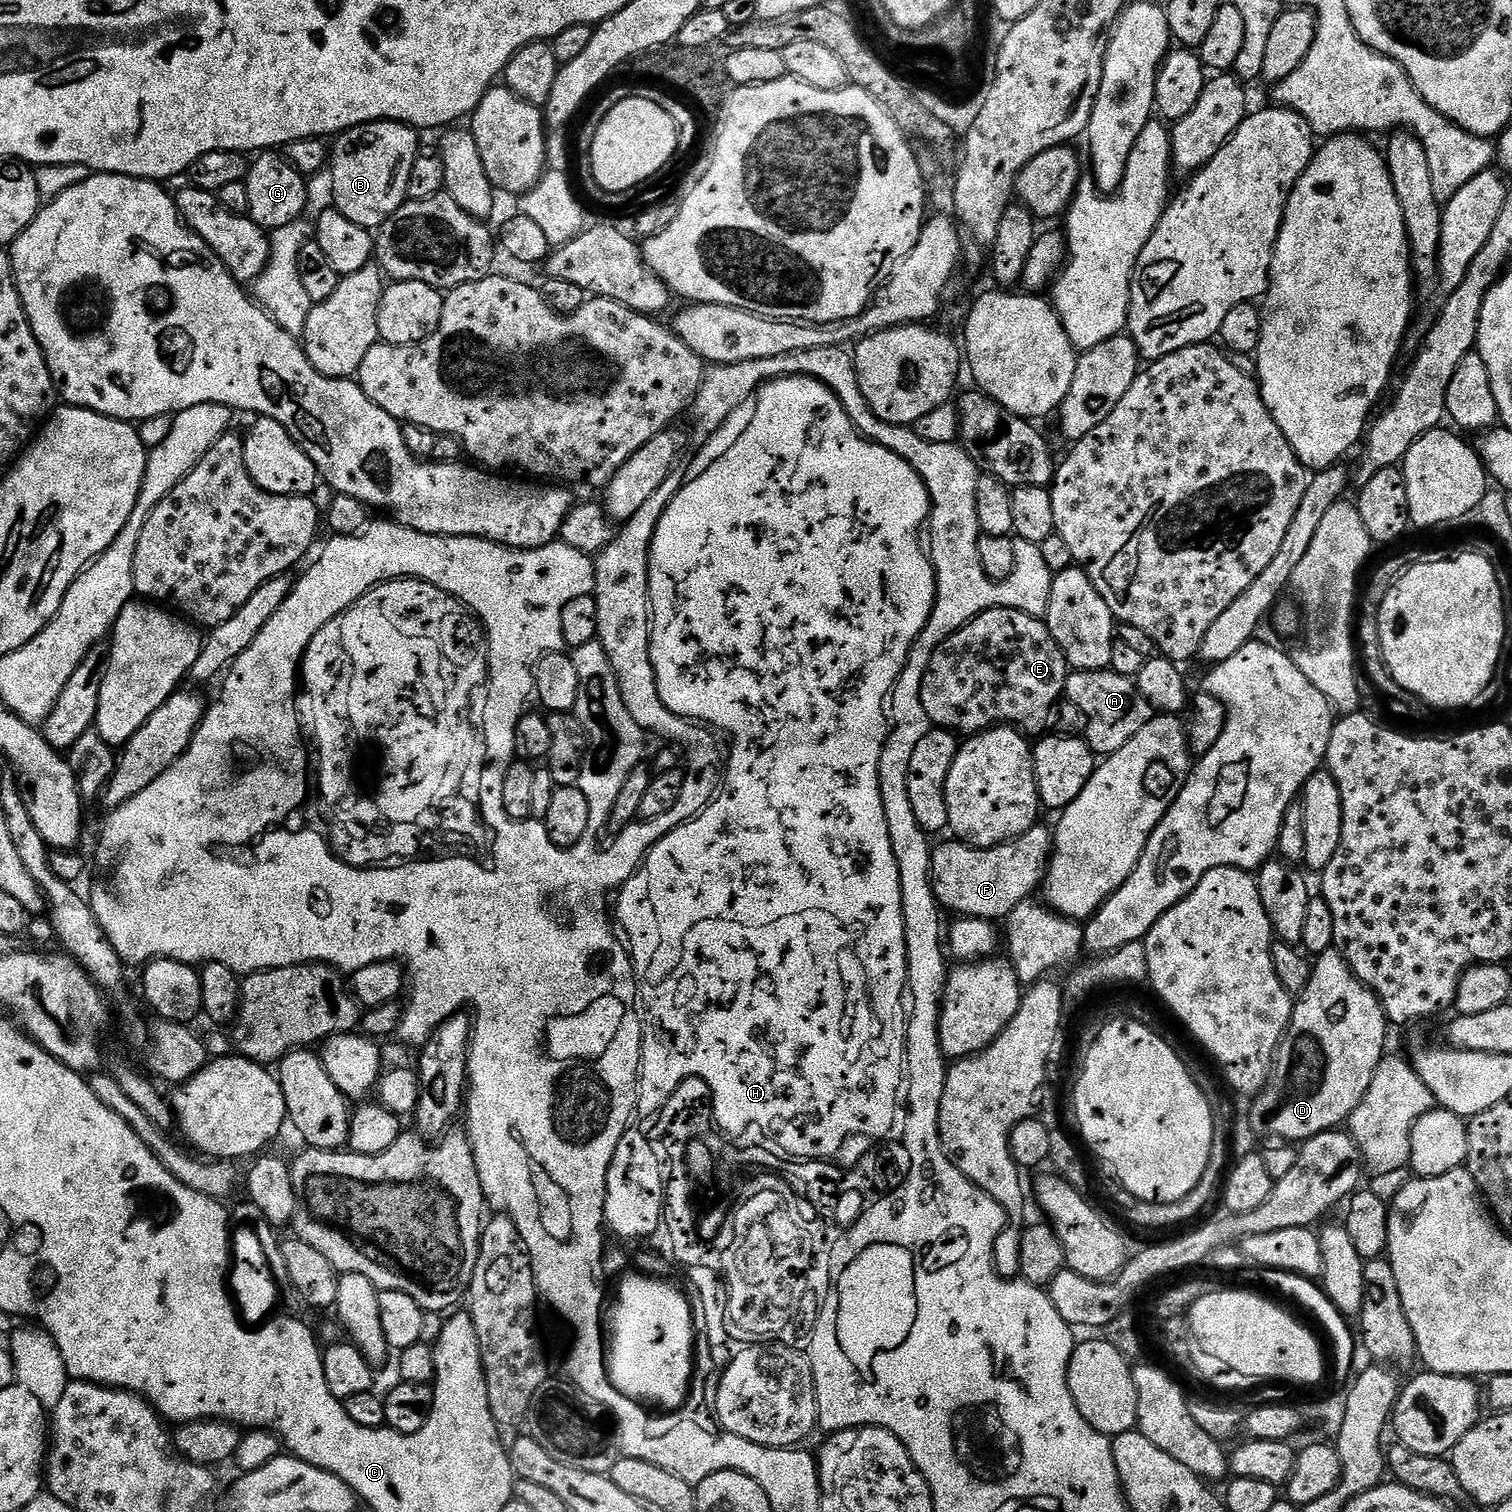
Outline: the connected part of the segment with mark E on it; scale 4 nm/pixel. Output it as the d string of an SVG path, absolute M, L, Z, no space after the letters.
M991 608L937 646L920 687L920 701L929 721L953 734L975 734L997 726L1011 726L1036 738L1049 731L1069 675L1068 659L1041 617L1026 614L1020 608Z

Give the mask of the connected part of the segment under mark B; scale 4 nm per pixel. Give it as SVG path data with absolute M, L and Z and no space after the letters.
M394 120L362 124L341 133L330 152L333 207L350 222L379 229L407 199L411 167L421 147L418 136L417 129Z

